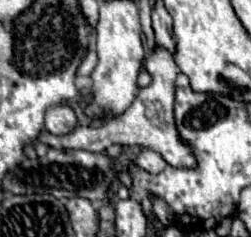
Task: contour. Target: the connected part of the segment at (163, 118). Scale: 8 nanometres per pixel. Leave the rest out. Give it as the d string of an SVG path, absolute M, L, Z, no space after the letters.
M156 45L144 61L146 71L152 77L148 87L142 87L134 99L134 103L118 117L112 117L96 127L78 127L74 133L66 137L50 137L50 133L42 133L40 141L56 147L56 149L86 149L86 151L104 151L106 147L120 143L120 145L140 145L158 151L166 163L170 165L194 165L194 155L190 153L190 145L182 145L178 141L178 131L174 129L174 79L176 79L176 65L172 53Z

